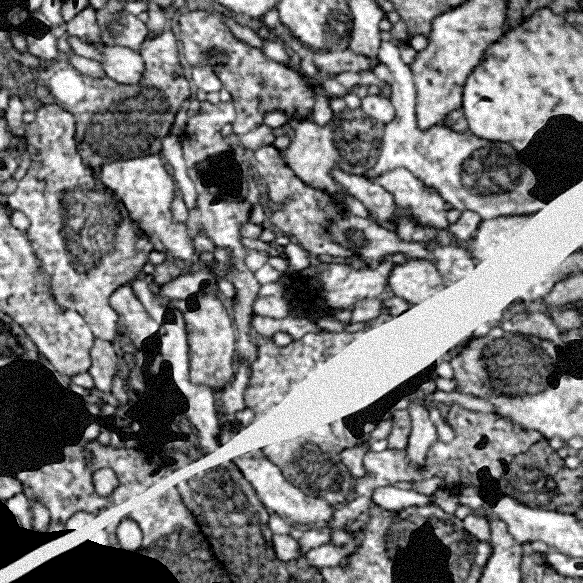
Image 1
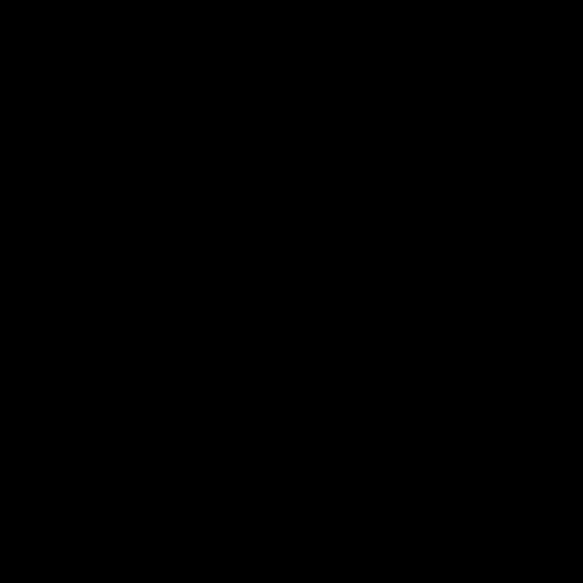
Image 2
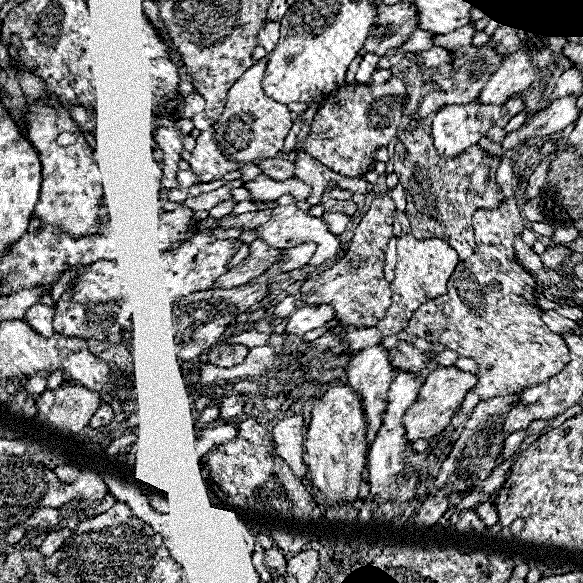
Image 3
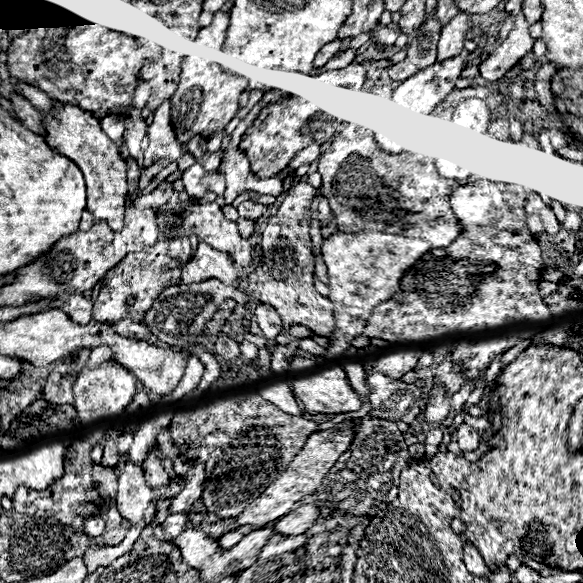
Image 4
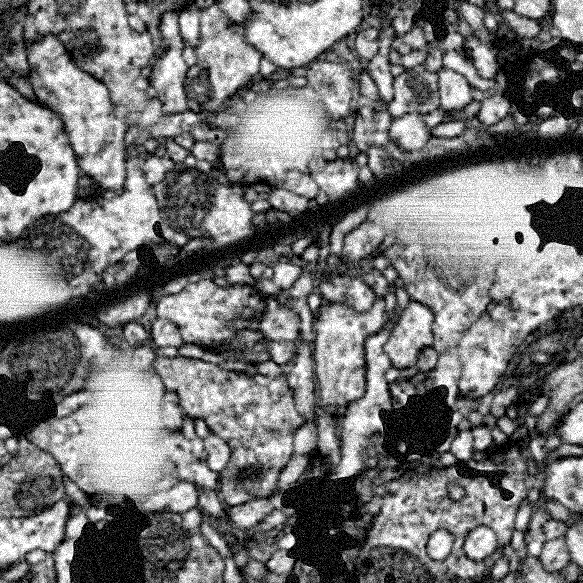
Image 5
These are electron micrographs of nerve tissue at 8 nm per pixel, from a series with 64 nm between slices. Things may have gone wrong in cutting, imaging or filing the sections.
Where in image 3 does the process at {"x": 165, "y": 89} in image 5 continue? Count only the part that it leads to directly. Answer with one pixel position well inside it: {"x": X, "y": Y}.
{"x": 209, "y": 164}

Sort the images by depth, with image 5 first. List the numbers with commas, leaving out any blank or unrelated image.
5, 1, 4, 3

